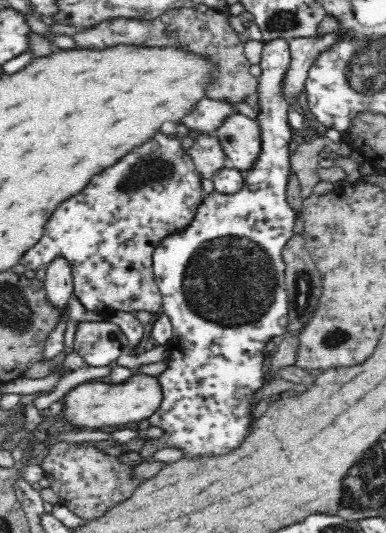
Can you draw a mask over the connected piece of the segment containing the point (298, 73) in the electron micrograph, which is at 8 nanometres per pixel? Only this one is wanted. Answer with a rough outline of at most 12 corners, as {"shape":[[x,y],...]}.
{"shape":[[341,34],[288,41],[289,68],[282,82],[288,103],[298,99],[308,69]]}

